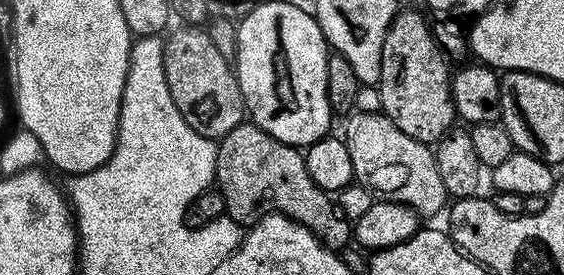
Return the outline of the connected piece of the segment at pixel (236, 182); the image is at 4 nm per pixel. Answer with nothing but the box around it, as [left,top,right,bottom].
[215,120,354,251]

